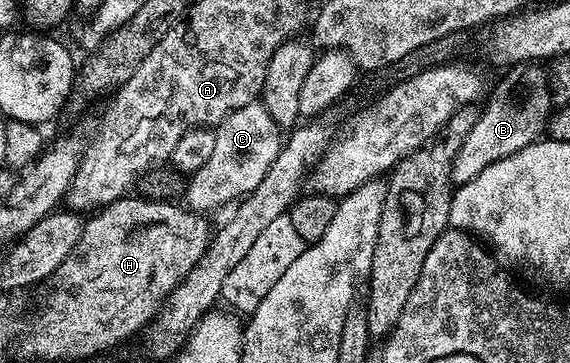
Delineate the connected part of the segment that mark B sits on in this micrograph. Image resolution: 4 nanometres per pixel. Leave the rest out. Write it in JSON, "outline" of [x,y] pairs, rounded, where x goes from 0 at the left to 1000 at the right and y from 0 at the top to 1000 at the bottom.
{"outline":[[[928,179],[914,198],[914,240],[928,248],[907,287],[898,281],[902,253],[872,240],[856,264],[858,278],[839,314],[826,364],[814,380],[795,435],[793,501],[807,510],[837,488],[854,457],[868,444],[907,421],[925,399],[944,391],[958,369],[963,322],[972,303],[970,270],[963,253],[963,212],[949,179]]]}

